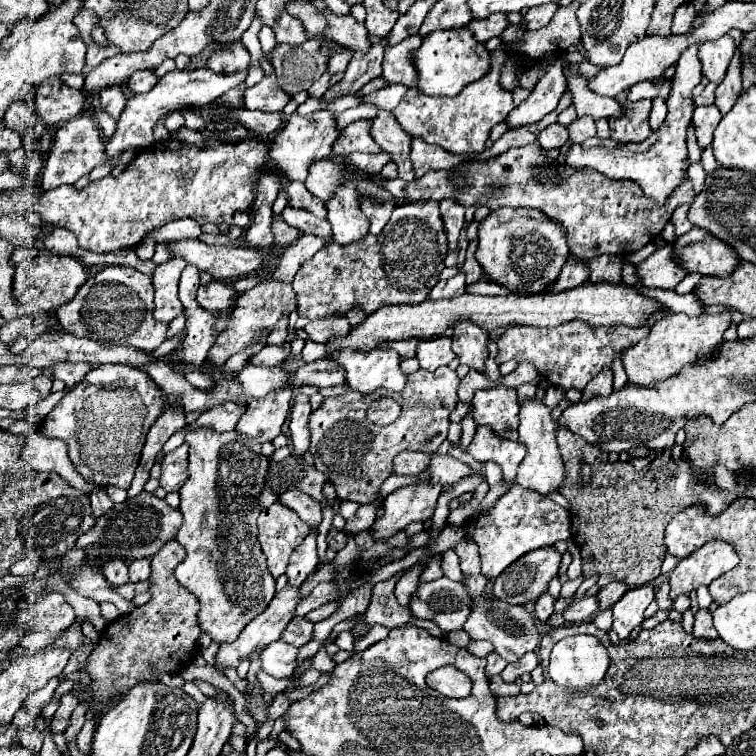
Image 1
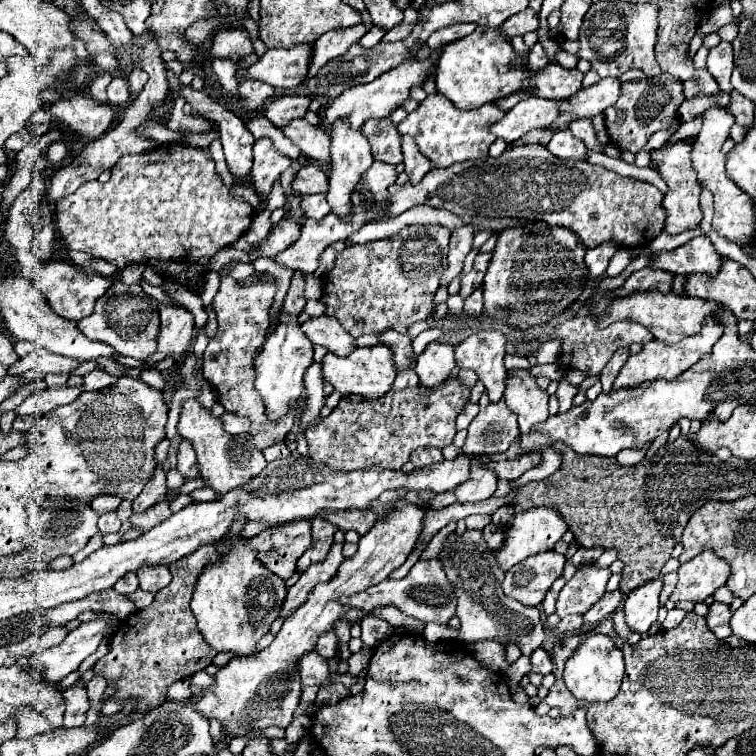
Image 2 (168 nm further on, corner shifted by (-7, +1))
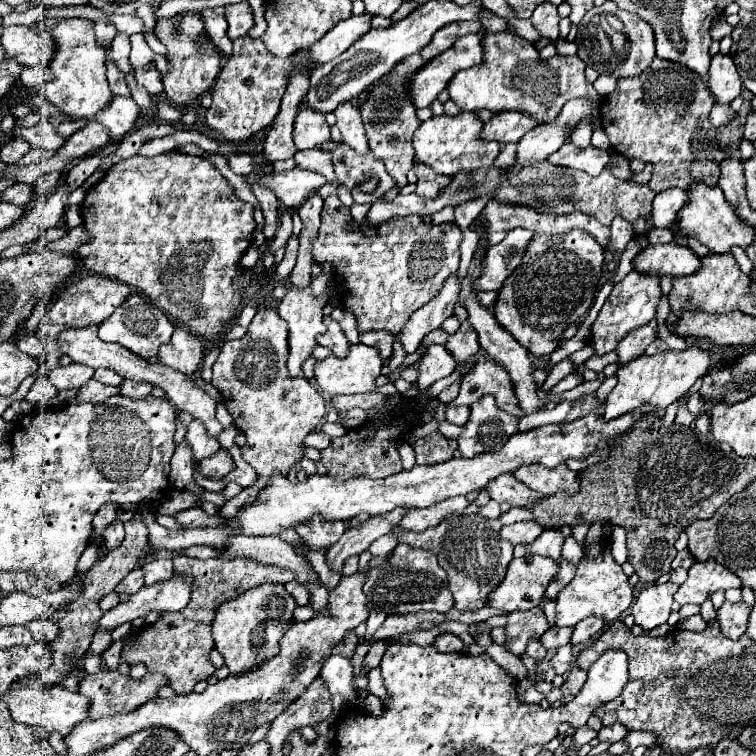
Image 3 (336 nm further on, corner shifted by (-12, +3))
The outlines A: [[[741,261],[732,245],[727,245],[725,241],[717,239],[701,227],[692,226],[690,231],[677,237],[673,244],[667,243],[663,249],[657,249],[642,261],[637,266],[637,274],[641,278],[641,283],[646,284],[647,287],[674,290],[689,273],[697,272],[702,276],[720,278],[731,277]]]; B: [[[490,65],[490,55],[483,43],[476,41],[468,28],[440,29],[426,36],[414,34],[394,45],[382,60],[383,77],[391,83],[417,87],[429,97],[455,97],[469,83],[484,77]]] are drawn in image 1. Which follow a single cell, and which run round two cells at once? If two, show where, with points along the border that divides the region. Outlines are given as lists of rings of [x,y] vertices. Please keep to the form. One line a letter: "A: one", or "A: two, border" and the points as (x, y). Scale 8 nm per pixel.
A: two, border (673, 243), (674, 256), (679, 264), (689, 272)
B: two, border (423, 36), (420, 44), (410, 54), (410, 62), (415, 72), (415, 85)

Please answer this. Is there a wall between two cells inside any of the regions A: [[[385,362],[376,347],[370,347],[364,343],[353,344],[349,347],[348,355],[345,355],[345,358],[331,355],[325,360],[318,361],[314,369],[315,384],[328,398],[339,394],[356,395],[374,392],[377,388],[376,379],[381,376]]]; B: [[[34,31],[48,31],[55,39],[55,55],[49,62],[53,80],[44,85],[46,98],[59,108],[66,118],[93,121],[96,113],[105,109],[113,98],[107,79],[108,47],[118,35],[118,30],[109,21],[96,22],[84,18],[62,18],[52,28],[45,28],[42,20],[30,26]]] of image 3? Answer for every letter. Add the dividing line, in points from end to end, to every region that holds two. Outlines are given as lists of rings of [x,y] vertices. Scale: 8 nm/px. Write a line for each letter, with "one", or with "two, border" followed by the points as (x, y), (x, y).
A: one
B: two, border (93, 22), (95, 40), (106, 49)

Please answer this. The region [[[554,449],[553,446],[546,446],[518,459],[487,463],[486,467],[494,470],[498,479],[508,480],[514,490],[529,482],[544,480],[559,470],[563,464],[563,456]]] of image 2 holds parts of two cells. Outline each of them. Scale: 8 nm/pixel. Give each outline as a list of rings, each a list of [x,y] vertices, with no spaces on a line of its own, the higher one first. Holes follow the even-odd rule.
[[[546,446],[541,449],[541,454],[543,456],[543,462],[536,466],[535,468],[530,468],[521,478],[510,482],[511,489],[517,489],[519,486],[524,486],[529,482],[535,482],[539,480],[544,480],[551,474],[554,474],[556,470],[559,470],[562,466],[563,456],[554,450],[552,446]]]
[[[535,450],[524,456],[520,456],[518,459],[487,463],[486,467],[490,468],[490,470],[494,470],[498,479],[502,478],[502,480],[513,482],[514,480],[521,478],[521,476],[523,476],[530,468],[539,466],[539,464],[543,462],[543,459],[541,450]]]

